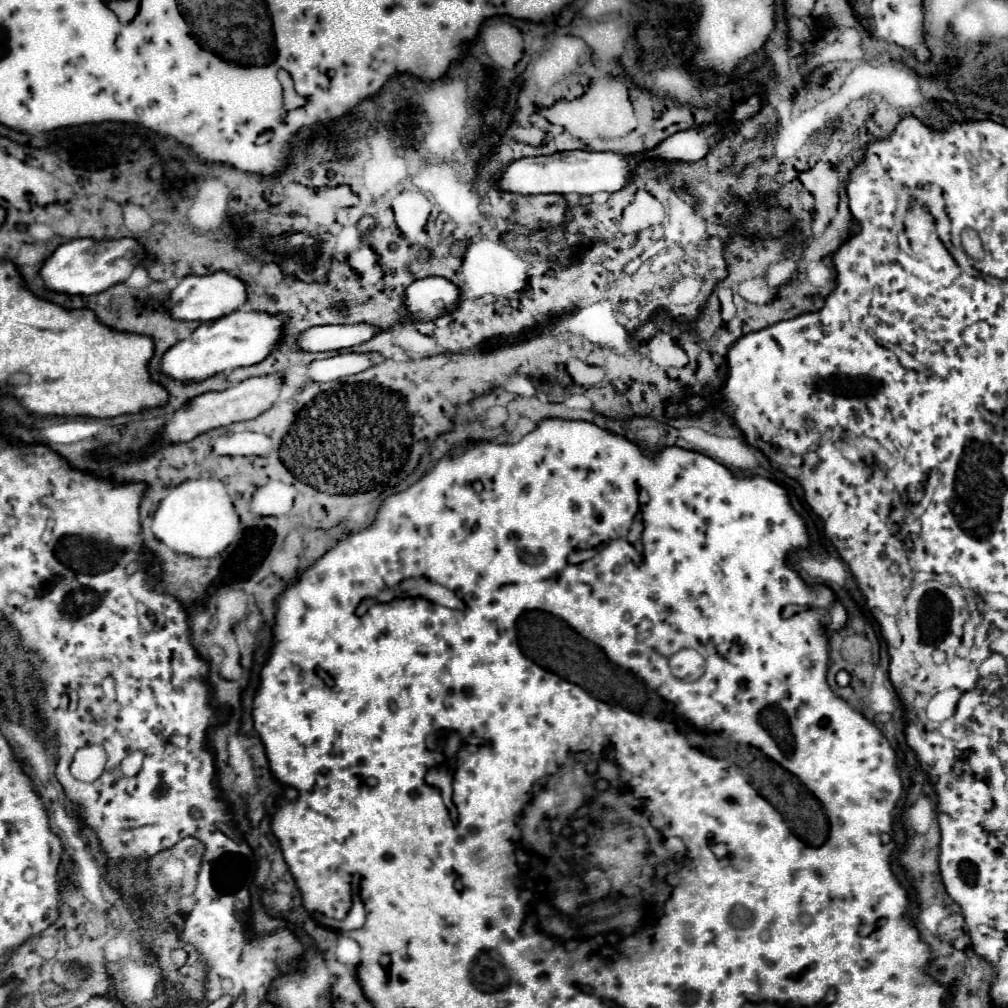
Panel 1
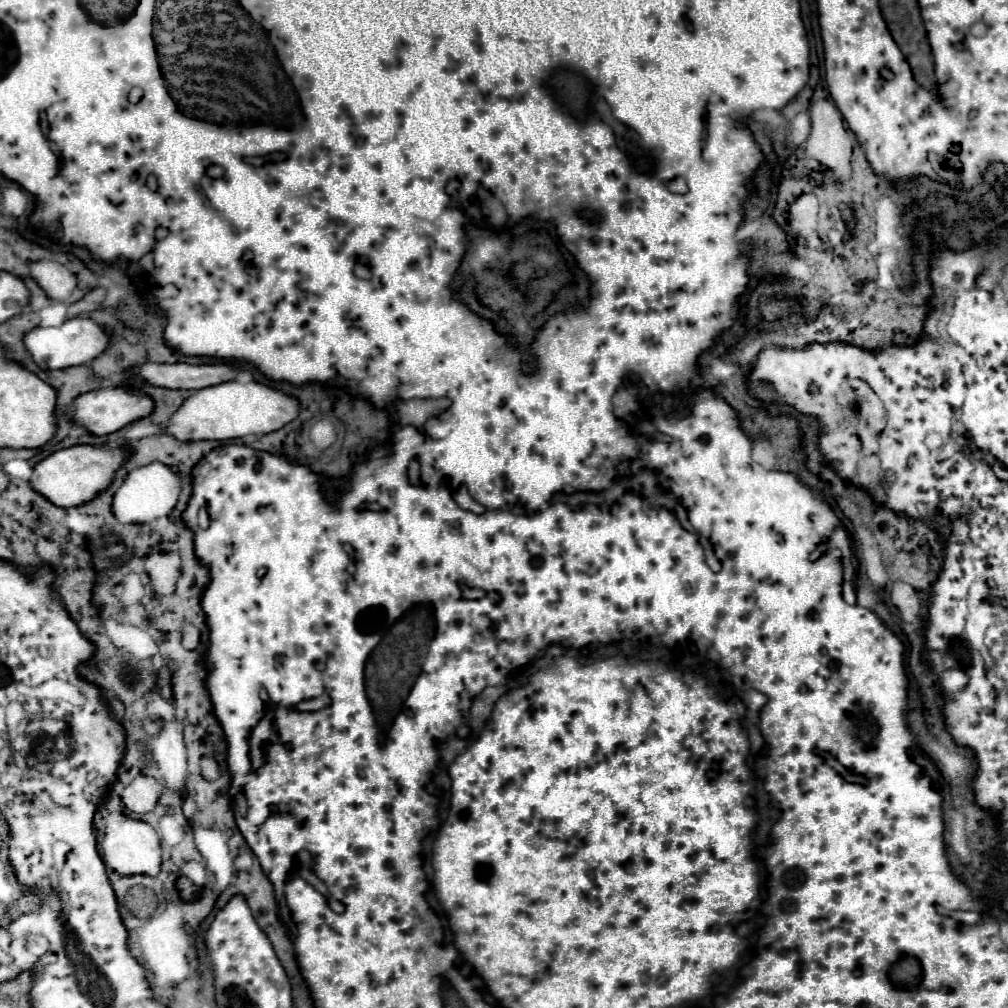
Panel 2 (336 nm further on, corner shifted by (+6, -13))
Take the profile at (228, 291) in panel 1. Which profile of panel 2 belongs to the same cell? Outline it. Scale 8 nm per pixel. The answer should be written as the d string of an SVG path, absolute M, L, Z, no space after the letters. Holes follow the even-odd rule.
M76 316L72 320L66 320L60 326L38 326L24 334L24 346L30 352L30 358L34 364L42 370L62 370L70 366L88 364L96 356L100 356L108 344L110 344L110 332L106 332L102 326L98 326L94 320L86 316Z

